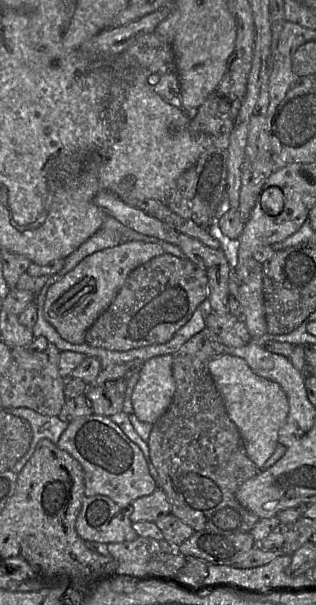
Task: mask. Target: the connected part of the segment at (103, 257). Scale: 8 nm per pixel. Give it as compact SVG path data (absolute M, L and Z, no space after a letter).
M130 241L95 252L51 285L45 296L43 316L69 343L83 344L89 328L109 307L129 274L137 267L165 253L156 243Z

